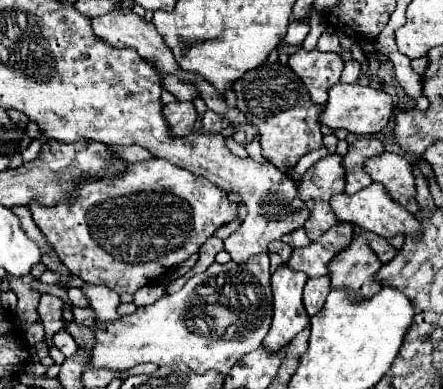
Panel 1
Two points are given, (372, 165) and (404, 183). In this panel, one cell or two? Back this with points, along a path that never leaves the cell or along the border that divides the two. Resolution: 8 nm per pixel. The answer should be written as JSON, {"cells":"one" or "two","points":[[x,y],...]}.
{"cells":"one","points":[[385,167]]}

